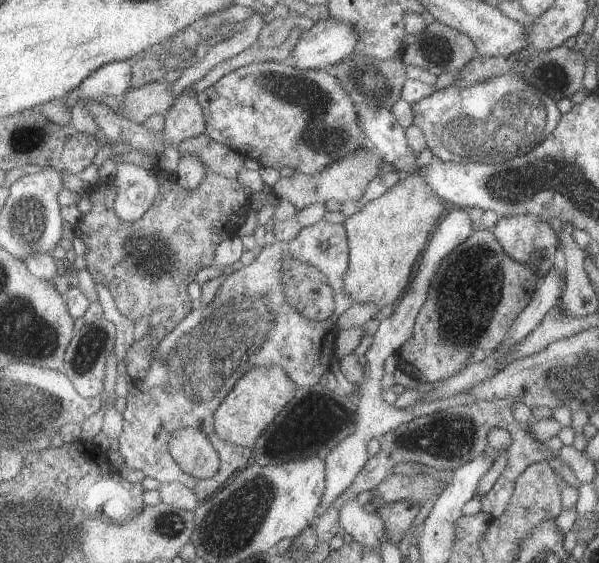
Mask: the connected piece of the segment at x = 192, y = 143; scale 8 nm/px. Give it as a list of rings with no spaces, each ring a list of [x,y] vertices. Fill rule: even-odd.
[[[208,134],[187,139],[180,148],[181,156],[199,156],[203,164],[207,166],[207,178],[199,188],[189,190],[180,186],[174,175],[170,173],[169,163],[154,163],[158,170],[161,192],[155,200],[153,208],[145,214],[145,218],[137,222],[125,222],[119,214],[116,204],[119,198],[119,187],[107,188],[107,190],[96,190],[88,193],[93,208],[84,216],[76,228],[76,235],[84,240],[87,246],[87,269],[92,273],[97,283],[102,283],[110,289],[115,298],[119,311],[133,320],[147,316],[153,321],[150,328],[141,340],[135,342],[127,352],[125,362],[135,383],[145,382],[149,376],[149,370],[155,361],[158,344],[165,340],[183,320],[185,320],[195,309],[197,304],[189,294],[189,286],[195,282],[197,274],[201,270],[215,265],[218,248],[222,242],[229,240],[237,230],[235,226],[231,232],[227,232],[227,222],[241,222],[241,216],[245,216],[255,206],[254,200],[245,192],[245,185],[241,184],[241,172],[245,170],[247,159],[242,152],[235,150],[228,144],[223,144],[211,138]]]

